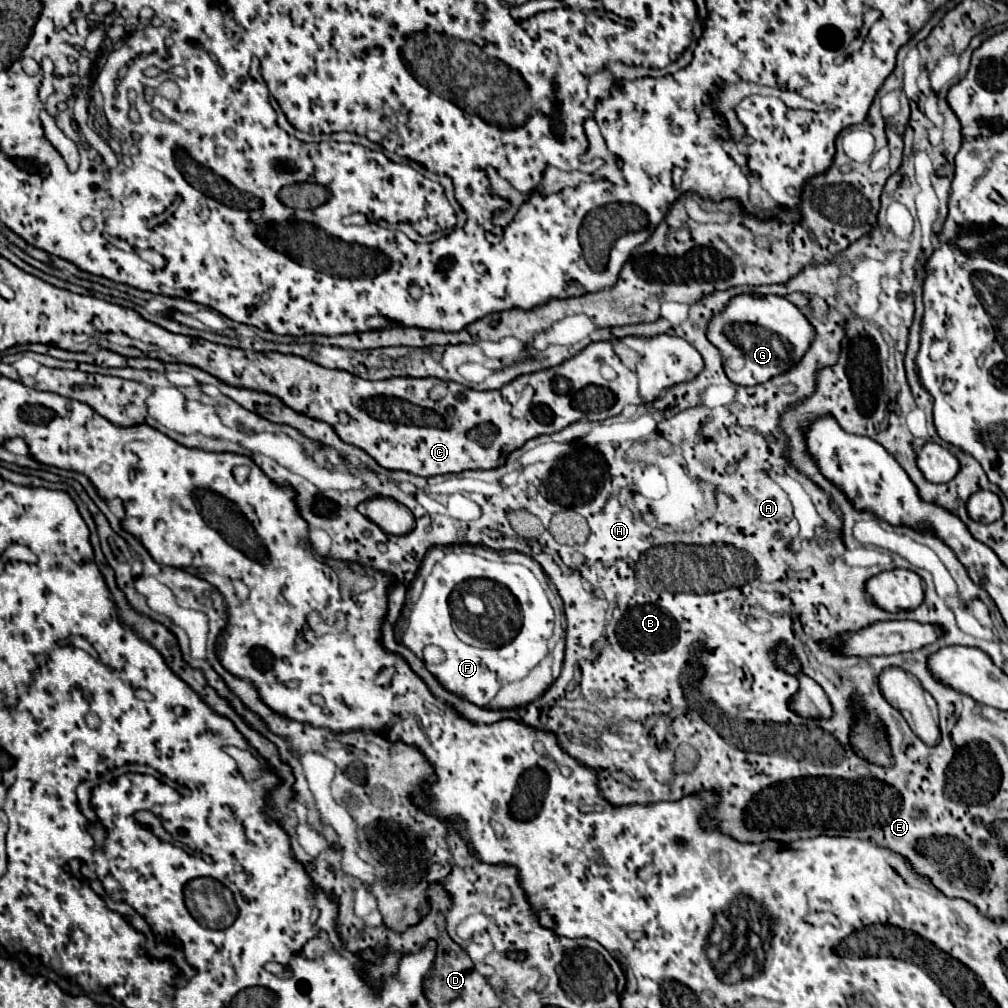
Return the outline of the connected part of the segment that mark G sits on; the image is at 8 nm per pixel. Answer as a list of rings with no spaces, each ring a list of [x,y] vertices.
[[[739,294],[709,320],[705,336],[721,352],[727,378],[741,386],[753,386],[793,368],[813,340],[813,326],[781,296]]]

